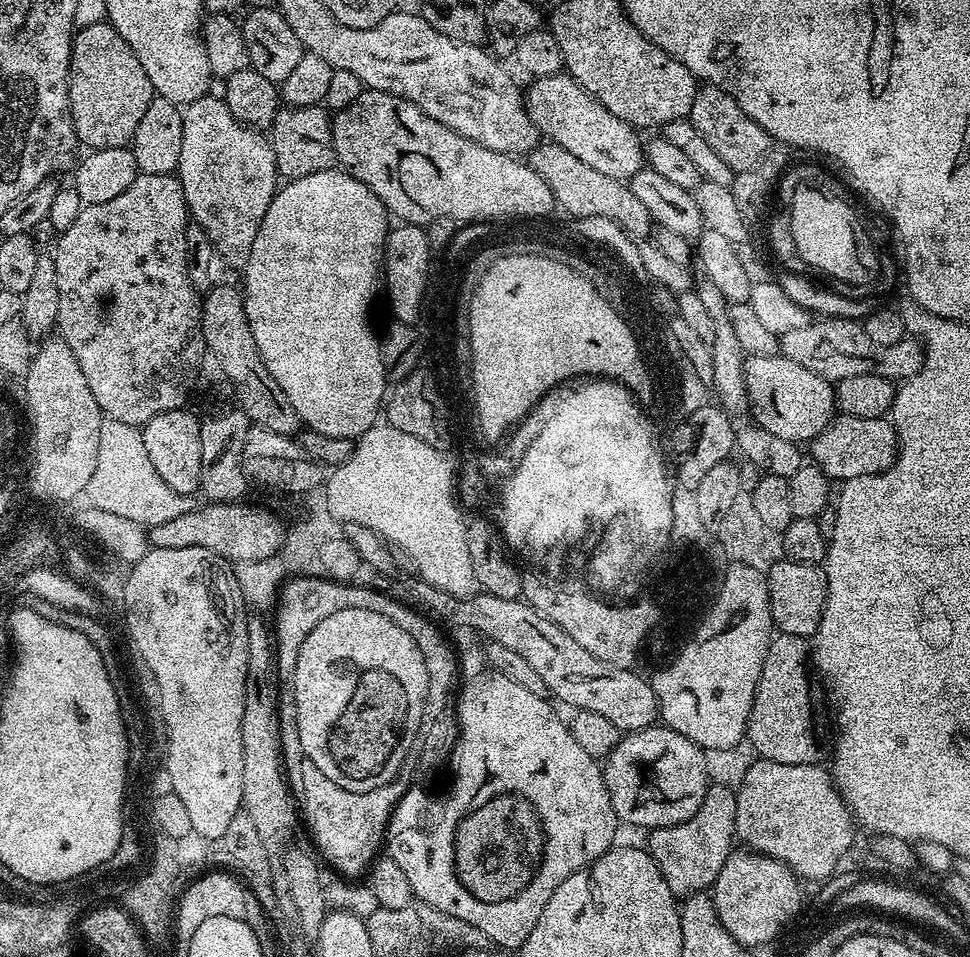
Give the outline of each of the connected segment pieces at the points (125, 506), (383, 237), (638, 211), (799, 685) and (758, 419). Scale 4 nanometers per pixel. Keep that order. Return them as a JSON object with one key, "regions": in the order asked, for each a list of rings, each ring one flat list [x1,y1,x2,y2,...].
{"regions":[[[105,419,100,426,100,441,98,442,98,466,94,466,94,478,90,478,86,500,89,505,100,510,110,511,112,514,122,515,133,519,134,522,151,526,170,522,170,518,178,518,178,514,186,514,194,507,189,497,178,494,158,478,158,470,150,462,150,454,146,454,144,433,135,424]],[[339,167,327,168,322,170,318,174,306,174,302,178,297,180,289,180,283,186,277,187,276,195,273,196,270,206,266,210,266,218,262,218,262,226,258,230,258,238,254,238,254,246,250,250,250,258,248,259,248,265,242,269,242,276,244,276,244,284,242,283,242,291,244,294,244,309,246,310,246,318,250,322,250,330,252,331,252,337,254,342,258,346,260,351,260,357,262,362,266,366,266,370,270,370,270,374,274,378,274,382,278,382,278,386,282,386,282,390,286,393,286,398,290,398,290,406,294,406,294,410,298,410,301,421,311,431,318,434,326,434,330,438,346,438,352,440,353,438,359,438,366,430,370,430,377,423,378,417,381,415,382,405,386,400,386,377,384,374,384,367,382,366,382,354,380,353,380,342,378,339,378,332,372,329,372,303,376,300,376,291,381,291,382,288,382,265,384,263,384,244,388,241,388,234,390,231,390,213,387,208,384,207,382,201,378,198,378,194,374,194,374,190,370,190,370,186,366,186,362,182,358,182,358,178,354,178,351,174,341,170]],[[541,142,527,153,526,163,532,167,534,174,538,174,538,178,542,178,542,182,546,182,546,186,550,186,553,201,562,211,569,212,569,217,582,219,598,215,608,218,632,238,644,238,653,231,650,210,638,202,631,186,623,180,598,174,598,170,586,166,586,162,574,158,570,150,562,150,562,146,551,142]],[[776,634,768,643,746,733,747,743,752,743,757,757,783,764,814,764,821,759,812,729,812,696,804,673,804,663,807,665,809,660,810,648,803,636]],[[784,355,748,356,744,377,751,419,773,434,797,442,811,442,834,419,837,406,833,381,811,373]]]}

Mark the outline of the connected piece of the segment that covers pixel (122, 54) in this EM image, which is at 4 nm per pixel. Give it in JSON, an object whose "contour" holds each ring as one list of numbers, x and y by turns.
{"contour":[[88,24,77,31,72,38,72,53,68,63,68,101,72,111,72,125,76,131,77,141,85,144,85,149,122,148,131,145,134,134,138,130,138,122,142,122,142,114,146,114,146,106,154,99,152,83,146,78,146,70,142,70,142,62,126,46,122,34,114,30,111,24]]}

